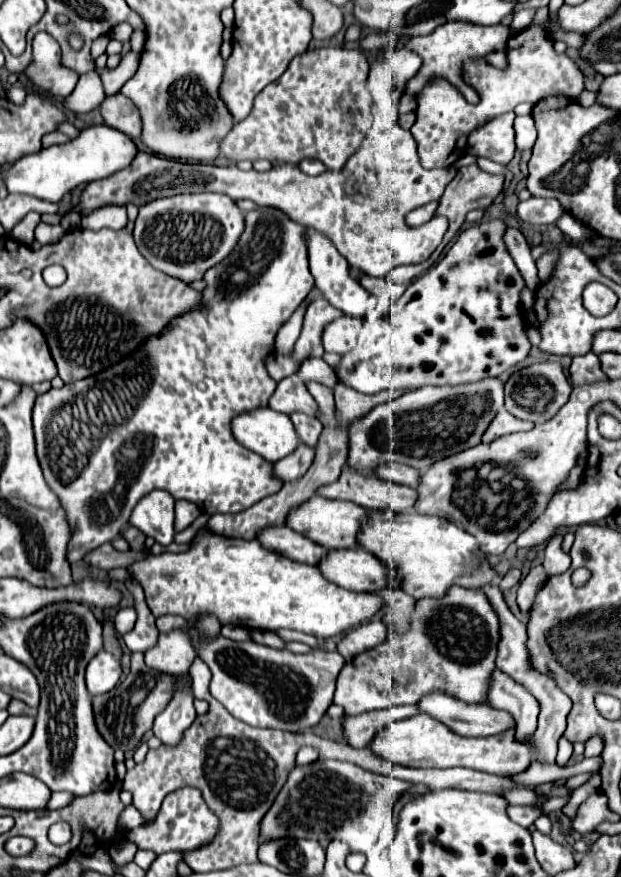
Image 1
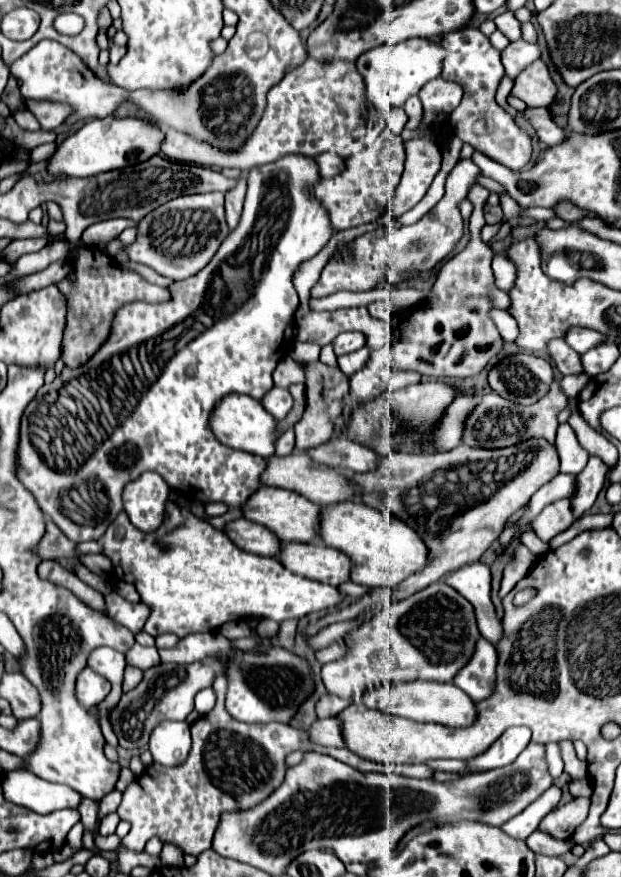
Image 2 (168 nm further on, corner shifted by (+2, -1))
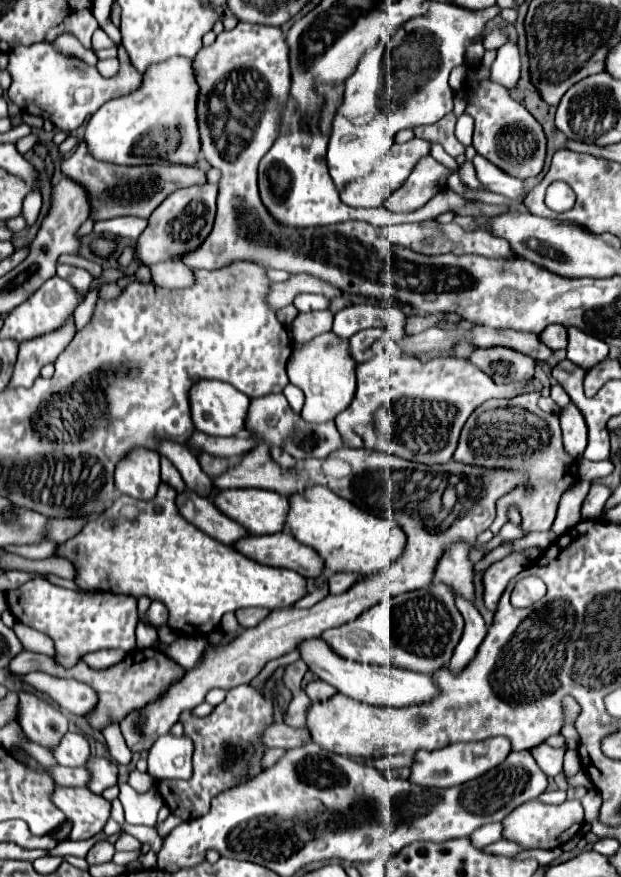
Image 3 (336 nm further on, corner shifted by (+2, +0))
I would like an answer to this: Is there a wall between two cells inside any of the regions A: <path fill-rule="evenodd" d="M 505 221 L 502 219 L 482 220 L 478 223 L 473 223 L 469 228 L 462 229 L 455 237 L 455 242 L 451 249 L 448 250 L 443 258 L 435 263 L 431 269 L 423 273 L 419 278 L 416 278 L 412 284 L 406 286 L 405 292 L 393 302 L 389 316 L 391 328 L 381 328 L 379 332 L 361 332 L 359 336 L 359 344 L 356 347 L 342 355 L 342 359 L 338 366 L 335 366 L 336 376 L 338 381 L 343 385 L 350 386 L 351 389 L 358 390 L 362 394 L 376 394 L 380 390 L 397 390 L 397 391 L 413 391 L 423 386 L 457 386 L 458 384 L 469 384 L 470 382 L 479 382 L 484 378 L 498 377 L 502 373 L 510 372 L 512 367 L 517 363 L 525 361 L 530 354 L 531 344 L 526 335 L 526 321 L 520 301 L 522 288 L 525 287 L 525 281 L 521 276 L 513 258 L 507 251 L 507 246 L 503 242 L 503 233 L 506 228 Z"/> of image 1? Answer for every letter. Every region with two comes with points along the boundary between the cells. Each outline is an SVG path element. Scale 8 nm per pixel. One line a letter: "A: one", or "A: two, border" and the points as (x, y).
A: one

